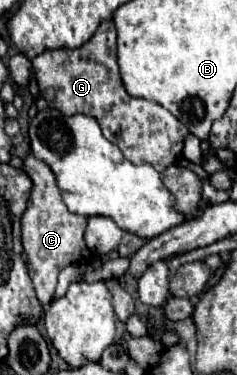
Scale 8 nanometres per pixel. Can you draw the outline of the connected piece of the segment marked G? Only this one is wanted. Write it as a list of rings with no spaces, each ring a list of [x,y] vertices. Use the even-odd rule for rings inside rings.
[[[103,20],[99,24],[97,32],[91,36],[91,40],[87,40],[83,46],[79,46],[75,50],[45,50],[43,54],[39,54],[33,60],[39,92],[47,100],[49,108],[55,108],[63,114],[77,114],[77,112],[79,114],[95,114],[95,118],[99,118],[99,126],[101,126],[105,138],[115,142],[129,162],[135,162],[135,164],[147,162],[157,172],[163,172],[167,166],[171,166],[179,160],[179,156],[183,152],[183,138],[189,134],[189,130],[169,110],[165,110],[157,102],[143,100],[143,98],[131,98],[125,92],[121,76],[117,72],[119,66],[117,66],[115,40],[117,40],[117,32],[115,32],[113,20]]]

